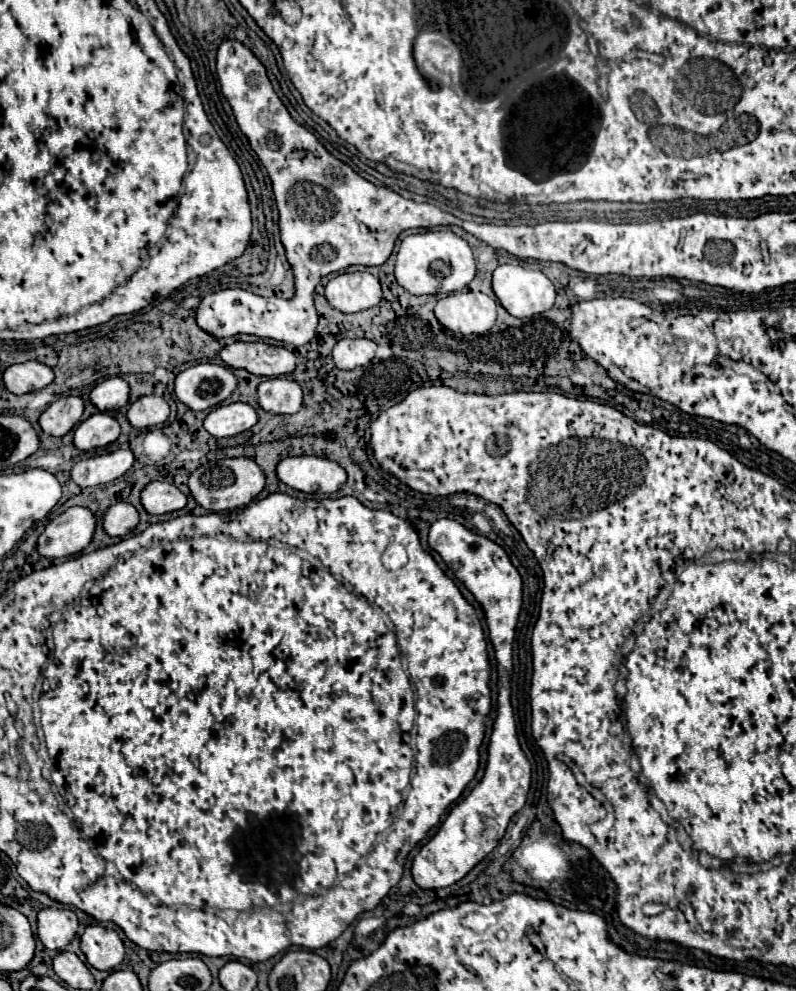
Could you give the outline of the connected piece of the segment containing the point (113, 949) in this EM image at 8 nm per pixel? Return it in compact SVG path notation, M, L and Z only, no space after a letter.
M90 925L80 937L80 949L86 955L86 961L98 971L110 971L124 959L122 939L114 929L102 925Z

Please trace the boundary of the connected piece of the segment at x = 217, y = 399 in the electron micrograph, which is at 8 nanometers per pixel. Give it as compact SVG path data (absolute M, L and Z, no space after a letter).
M198 363L176 375L174 393L192 411L220 405L238 387L234 371L220 363Z

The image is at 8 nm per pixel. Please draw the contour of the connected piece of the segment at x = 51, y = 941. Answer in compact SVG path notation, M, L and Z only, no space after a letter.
M48 907L38 913L38 939L46 949L66 949L78 931L78 917L70 909Z

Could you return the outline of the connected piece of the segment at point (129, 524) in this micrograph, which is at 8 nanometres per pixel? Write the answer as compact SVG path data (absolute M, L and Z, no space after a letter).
M130 503L110 505L102 515L102 527L110 537L126 537L138 525L138 511Z

